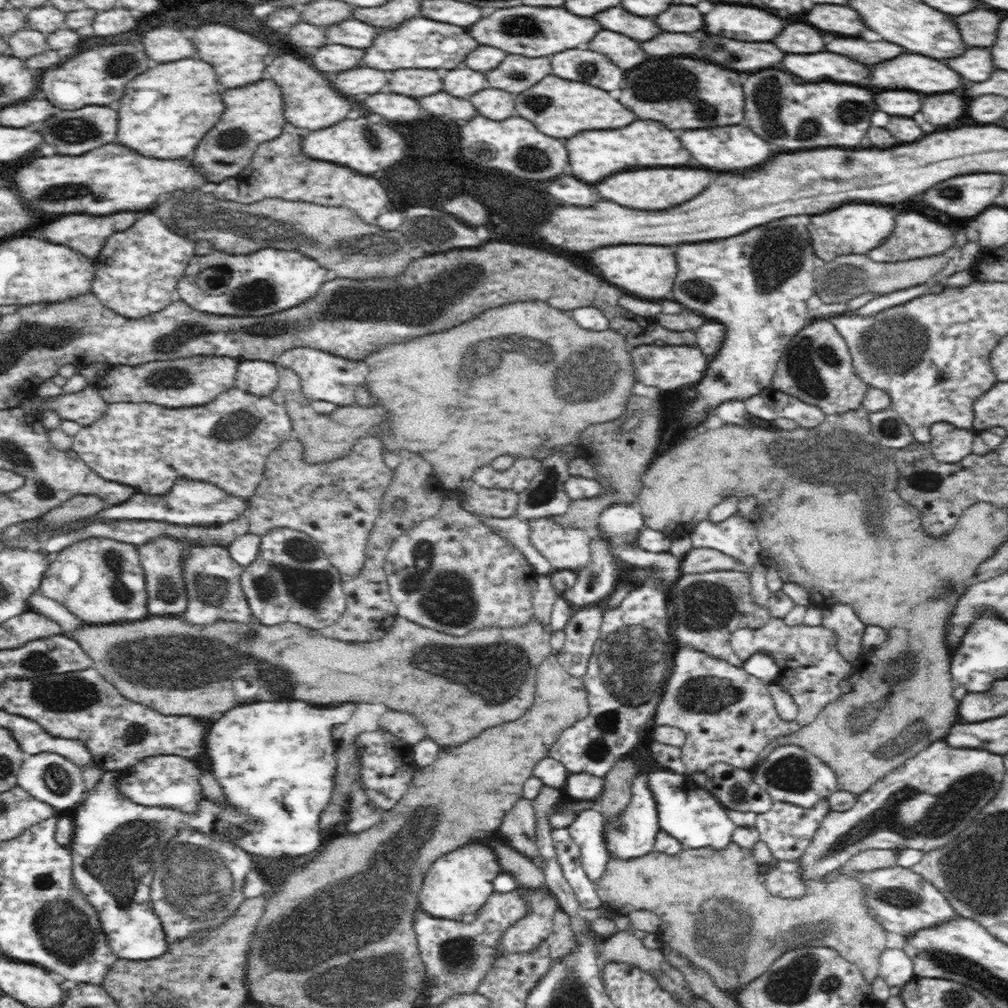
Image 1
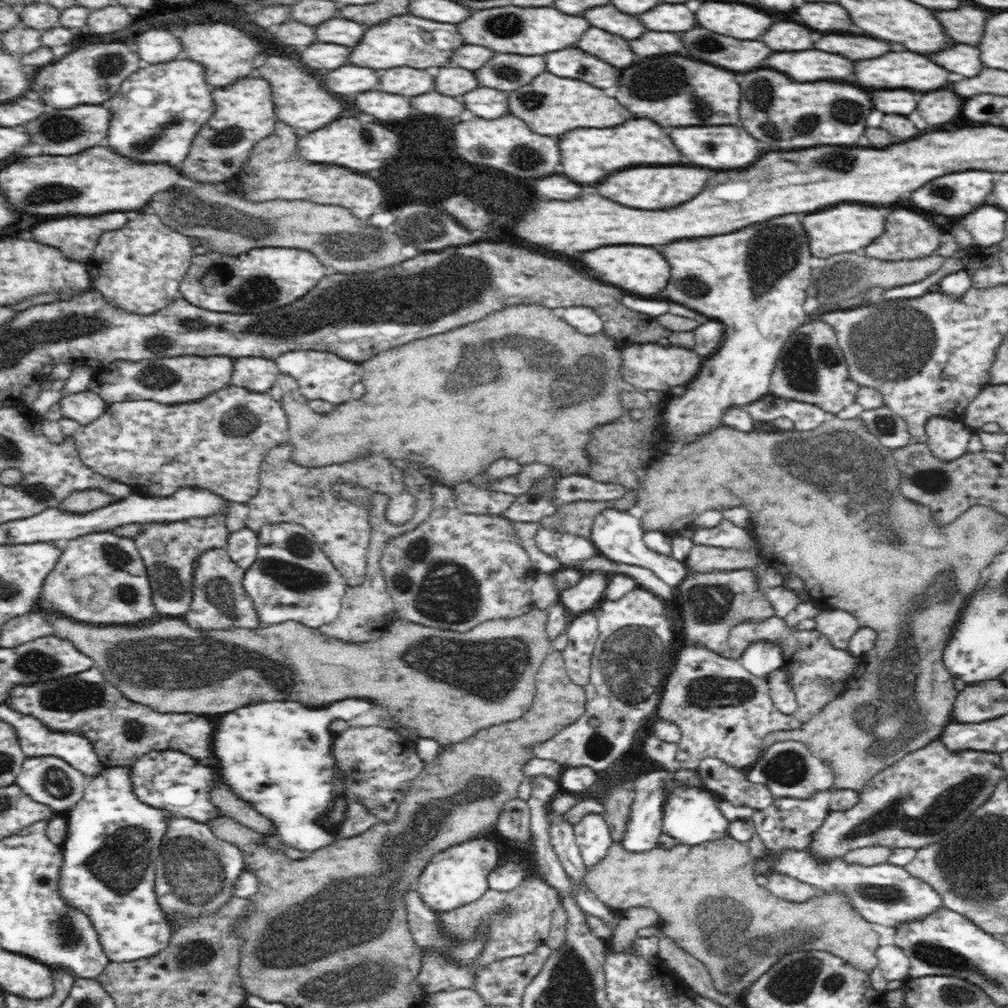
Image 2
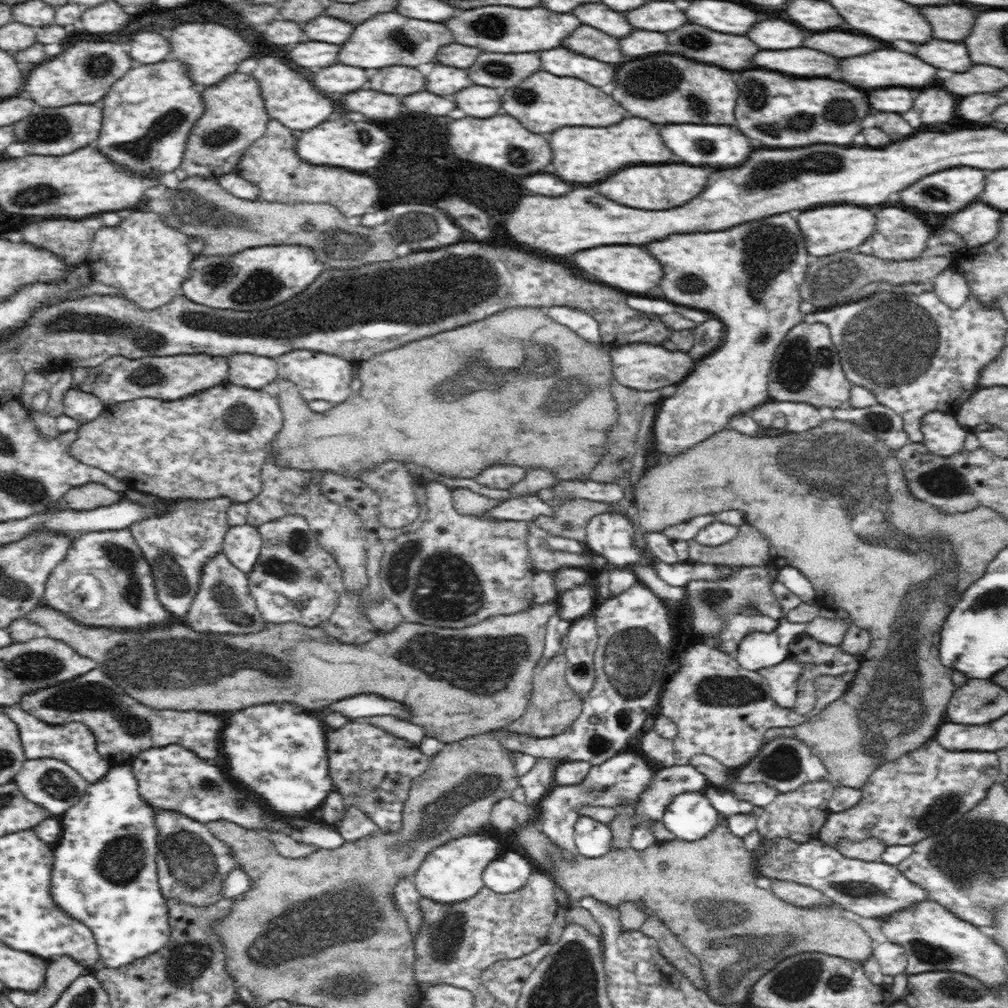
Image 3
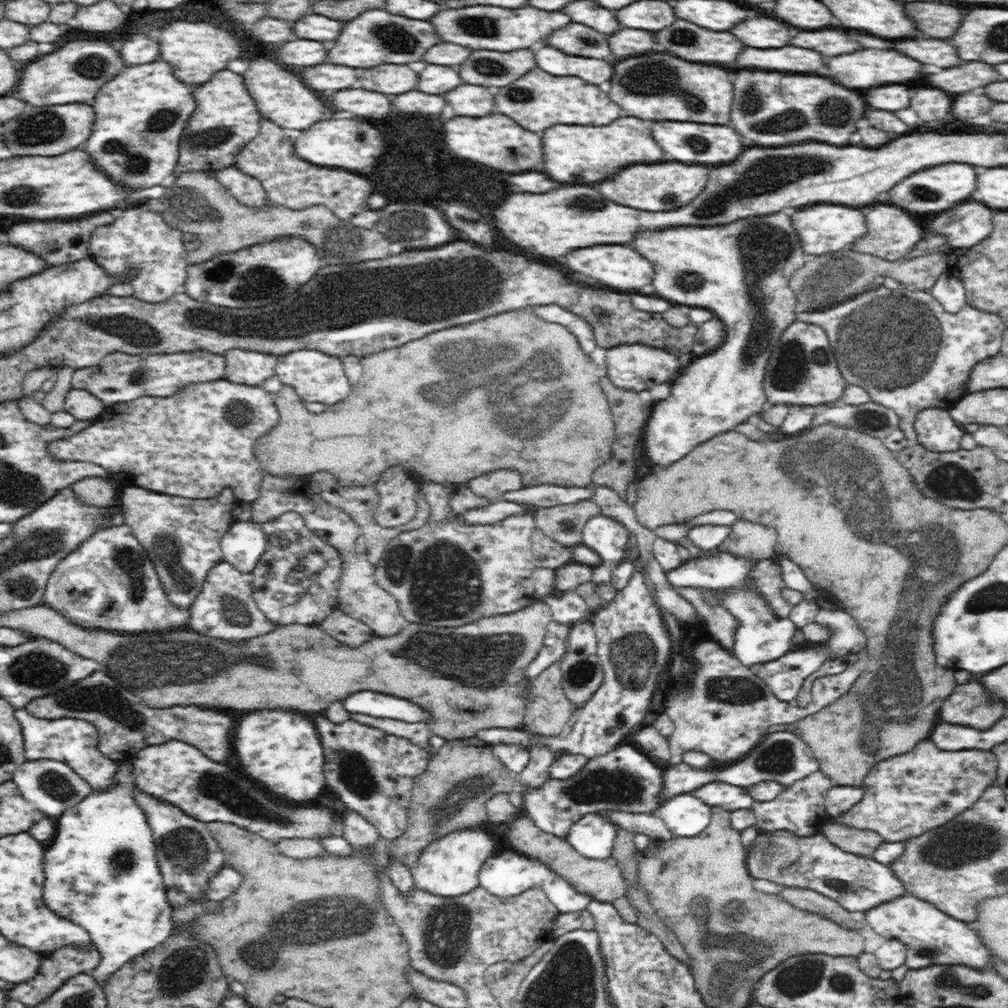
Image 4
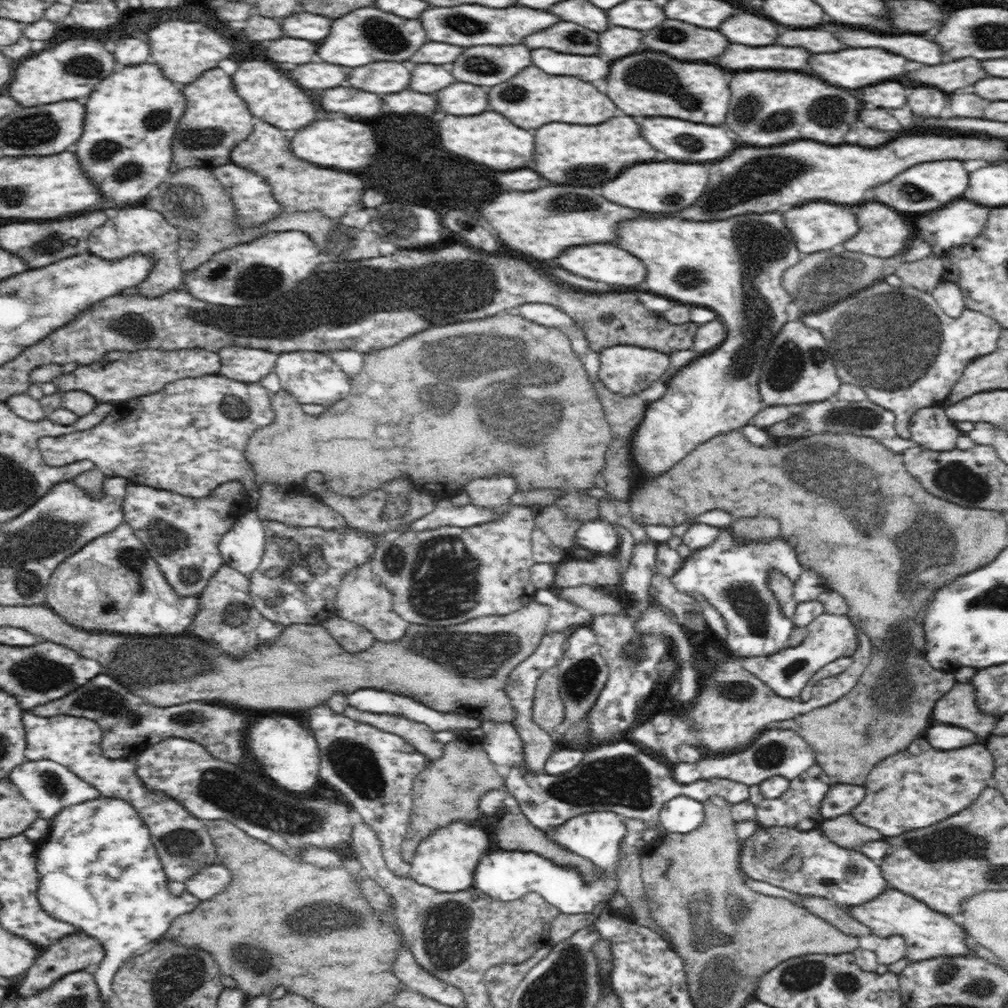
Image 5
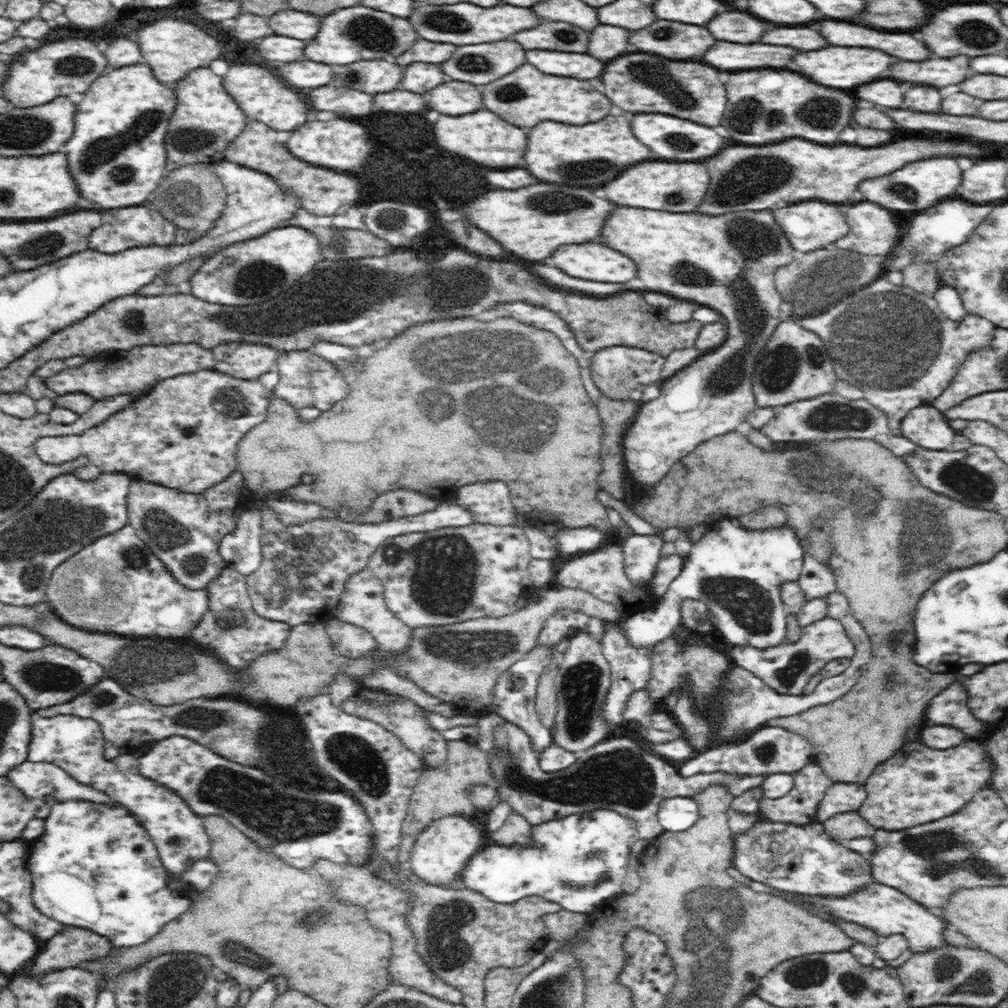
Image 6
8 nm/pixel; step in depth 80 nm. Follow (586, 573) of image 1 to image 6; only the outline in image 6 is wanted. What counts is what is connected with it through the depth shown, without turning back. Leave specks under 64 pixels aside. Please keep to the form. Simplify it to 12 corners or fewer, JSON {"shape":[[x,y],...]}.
{"shape":[[561,609],[552,613],[536,648],[551,648],[575,632],[600,644],[604,621]]}

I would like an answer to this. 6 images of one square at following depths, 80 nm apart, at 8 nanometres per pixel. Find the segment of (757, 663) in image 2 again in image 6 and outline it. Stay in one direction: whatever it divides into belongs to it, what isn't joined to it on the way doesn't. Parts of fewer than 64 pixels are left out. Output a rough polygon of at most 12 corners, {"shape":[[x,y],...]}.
{"shape":[[724,518],[693,543],[661,604],[620,626],[652,648],[709,609],[718,644],[786,640],[781,583],[805,556],[785,524]]}

